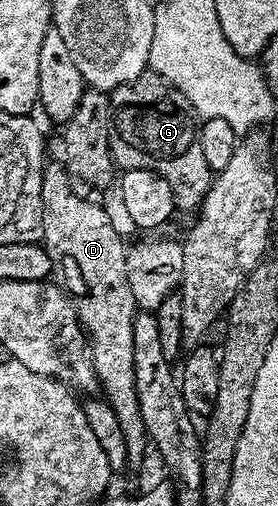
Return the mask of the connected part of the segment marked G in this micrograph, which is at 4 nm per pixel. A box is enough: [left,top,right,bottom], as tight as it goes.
[110,68,208,211]

